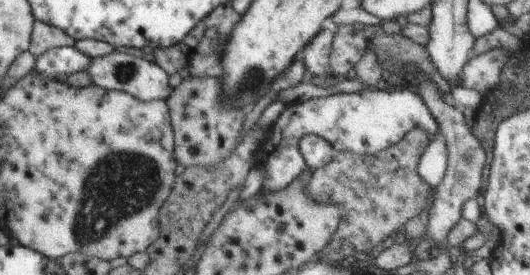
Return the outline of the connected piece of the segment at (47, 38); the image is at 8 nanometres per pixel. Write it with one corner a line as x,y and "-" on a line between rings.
35,21
32,34
30,35
30,46
28,46
28,50
32,53
32,56
38,58
50,49
74,47
76,43
75,39
68,36
63,30
60,30
60,28

